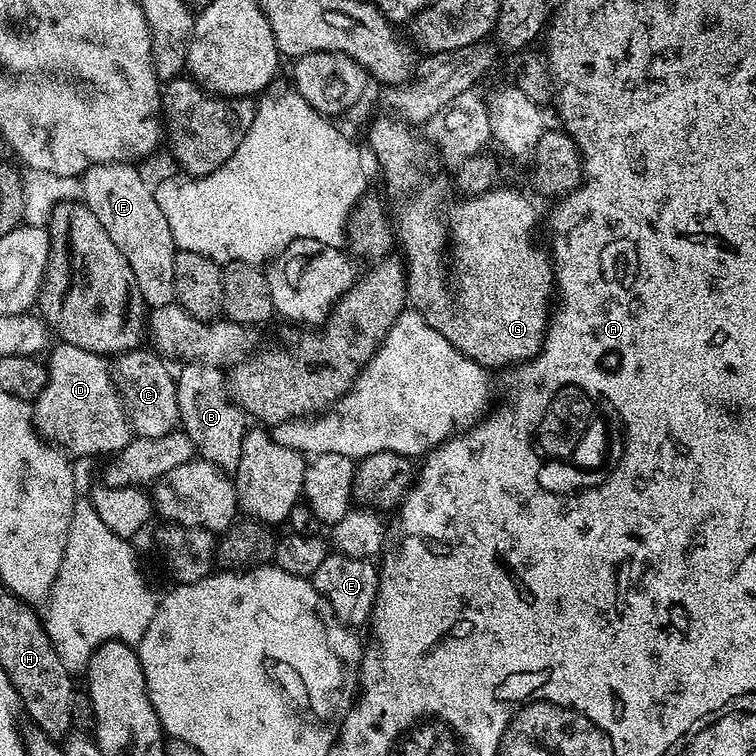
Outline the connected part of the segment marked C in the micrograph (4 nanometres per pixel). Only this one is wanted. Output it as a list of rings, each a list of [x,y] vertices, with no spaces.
[[[133,350],[115,357],[114,383],[133,433],[146,438],[162,438],[177,431],[180,422],[176,382],[173,373],[168,373],[169,365],[155,351],[144,351]]]

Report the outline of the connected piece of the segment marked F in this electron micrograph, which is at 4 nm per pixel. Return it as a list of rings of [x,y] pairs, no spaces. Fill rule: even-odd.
[[[113,162],[110,164],[89,164],[79,181],[82,193],[82,202],[94,214],[94,218],[110,234],[114,246],[122,252],[122,258],[130,264],[130,270],[134,272],[134,282],[138,282],[138,291],[142,294],[145,305],[149,309],[161,308],[173,303],[176,299],[174,290],[174,258],[177,254],[177,246],[170,234],[170,226],[166,218],[158,210],[158,204],[154,197],[153,189],[148,188],[146,181],[140,177],[139,172],[128,162]]]

